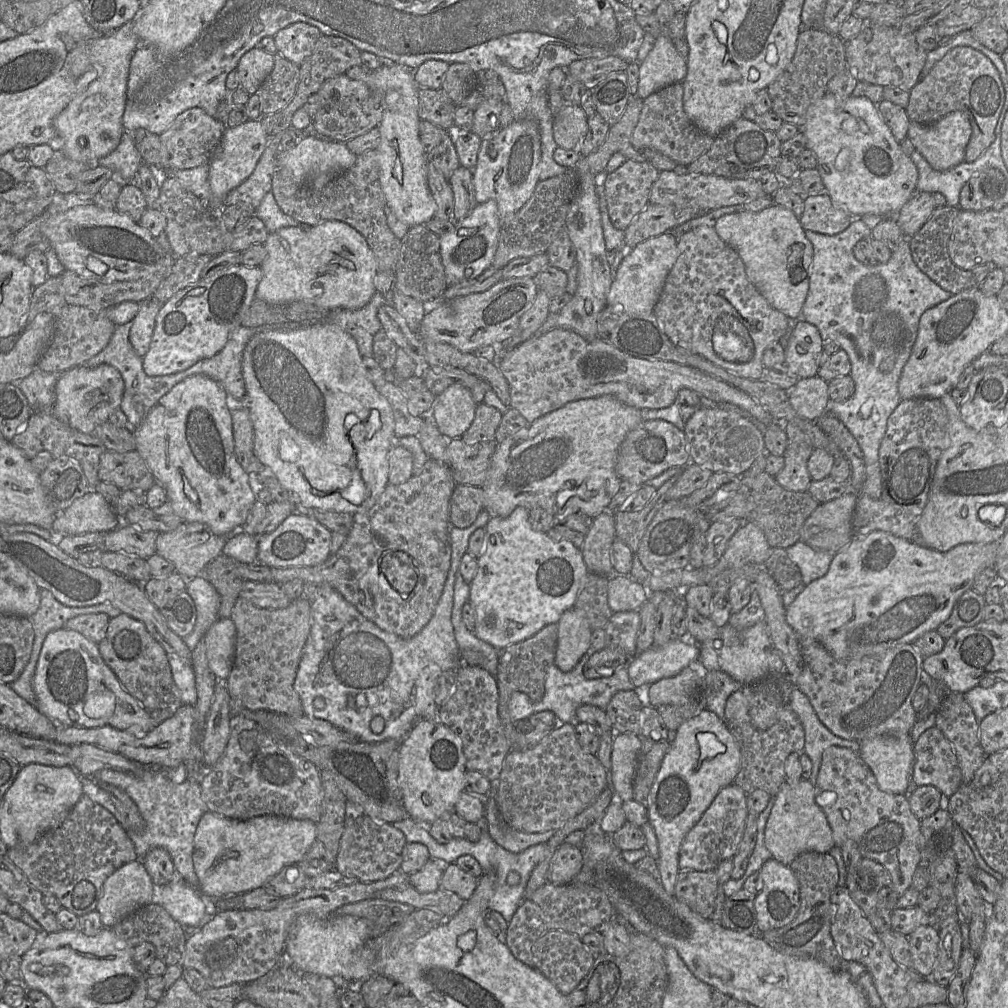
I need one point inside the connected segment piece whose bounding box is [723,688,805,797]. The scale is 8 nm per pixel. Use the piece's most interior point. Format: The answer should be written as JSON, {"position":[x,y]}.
{"position":[763,754]}

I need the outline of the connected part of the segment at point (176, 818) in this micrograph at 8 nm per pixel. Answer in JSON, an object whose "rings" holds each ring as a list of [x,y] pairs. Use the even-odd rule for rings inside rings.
{"rings":[[[149,766],[149,767],[150,769],[146,770],[144,775],[140,777],[135,777],[133,775],[114,771],[111,769],[100,770],[93,777],[95,780],[99,782],[104,782],[121,789],[135,802],[142,818],[145,821],[145,829],[141,833],[136,833],[131,829],[129,829],[128,824],[126,823],[125,819],[120,815],[120,813],[117,811],[108,793],[101,787],[99,787],[98,784],[93,781],[93,779],[87,778],[86,776],[81,777],[83,795],[88,796],[93,802],[101,805],[113,815],[113,817],[125,830],[127,836],[133,842],[135,853],[137,855],[137,860],[142,862],[147,853],[151,849],[155,847],[162,847],[169,852],[176,870],[176,875],[181,877],[191,887],[198,888],[199,880],[195,873],[192,859],[194,850],[194,835],[201,817],[208,812],[207,806],[203,801],[201,795],[201,783],[199,780],[186,779],[184,782],[177,784],[172,782],[168,778],[167,769],[173,767],[161,767],[161,766]]]}

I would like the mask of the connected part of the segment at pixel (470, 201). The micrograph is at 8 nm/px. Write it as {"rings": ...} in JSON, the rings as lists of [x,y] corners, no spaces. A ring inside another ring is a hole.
{"rings":[[[460,165],[448,181],[454,196],[454,221],[458,222],[469,216],[477,205],[472,171]]]}

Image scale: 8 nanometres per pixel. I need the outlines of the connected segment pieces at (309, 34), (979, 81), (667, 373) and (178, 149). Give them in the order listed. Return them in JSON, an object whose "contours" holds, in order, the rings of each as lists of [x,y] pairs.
{"contours":[[[[296,22],[279,30],[273,38],[277,53],[299,66],[311,55],[321,35],[317,27]]],[[[957,46],[946,53],[926,77],[911,90],[906,112],[911,121],[930,125],[953,111],[962,111],[970,119],[972,133],[964,162],[971,163],[992,144],[995,128],[1005,101],[1005,91],[999,71],[980,51],[969,46]]],[[[554,328],[540,336],[532,336],[515,348],[508,349],[503,353],[499,367],[509,384],[510,407],[518,410],[529,423],[561,408],[569,402],[603,395],[612,395],[622,403],[637,409],[666,408],[675,402],[677,393],[683,388],[691,389],[700,396],[716,402],[734,404],[750,413],[765,425],[774,421],[761,404],[750,395],[719,380],[717,377],[675,362],[636,358],[622,352],[617,347],[600,338],[587,341],[574,331],[564,328]]],[[[191,108],[177,116],[169,129],[159,135],[170,156],[170,170],[208,165],[226,128],[223,122],[208,115],[201,108]]]]}

